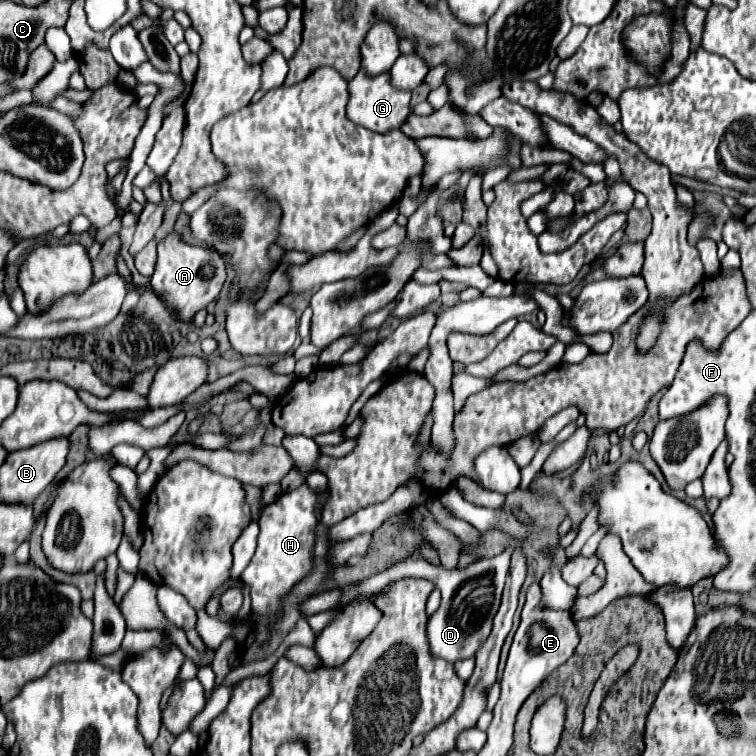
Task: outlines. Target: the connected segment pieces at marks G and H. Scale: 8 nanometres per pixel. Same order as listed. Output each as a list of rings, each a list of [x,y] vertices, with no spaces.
[[[360,68],[360,72],[350,80],[348,92],[350,92],[350,100],[348,100],[348,108],[346,108],[348,118],[372,132],[384,134],[388,130],[400,128],[410,114],[410,92],[394,88],[390,84],[390,72],[384,72],[378,76],[368,76]]]
[[[304,484],[294,492],[282,494],[274,504],[262,510],[262,516],[258,520],[260,534],[258,534],[256,554],[252,556],[252,560],[240,575],[242,582],[250,588],[252,610],[260,614],[268,614],[268,612],[274,614],[276,610],[280,610],[282,594],[286,594],[298,580],[302,580],[310,572],[314,528],[316,528],[314,504],[324,502],[326,496],[328,492],[316,496]]]

